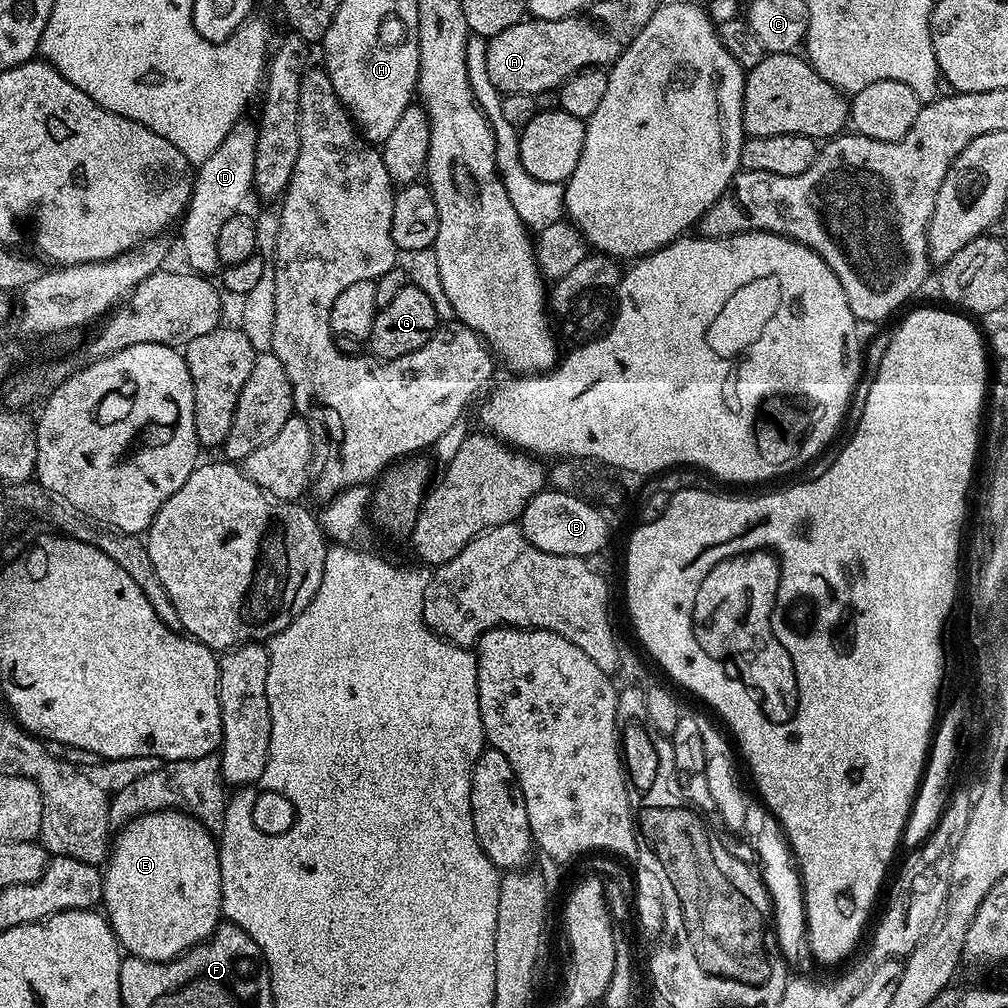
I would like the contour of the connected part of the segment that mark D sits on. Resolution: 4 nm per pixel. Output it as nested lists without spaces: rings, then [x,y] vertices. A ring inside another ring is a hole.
[[[248,118],[237,120],[226,134],[222,146],[198,165],[192,182],[192,196],[188,207],[179,221],[180,244],[184,247],[184,256],[188,259],[187,267],[196,274],[212,274],[221,267],[218,258],[218,234],[230,218],[234,218],[253,195],[252,179],[254,178],[254,150],[256,149],[257,125]]]

